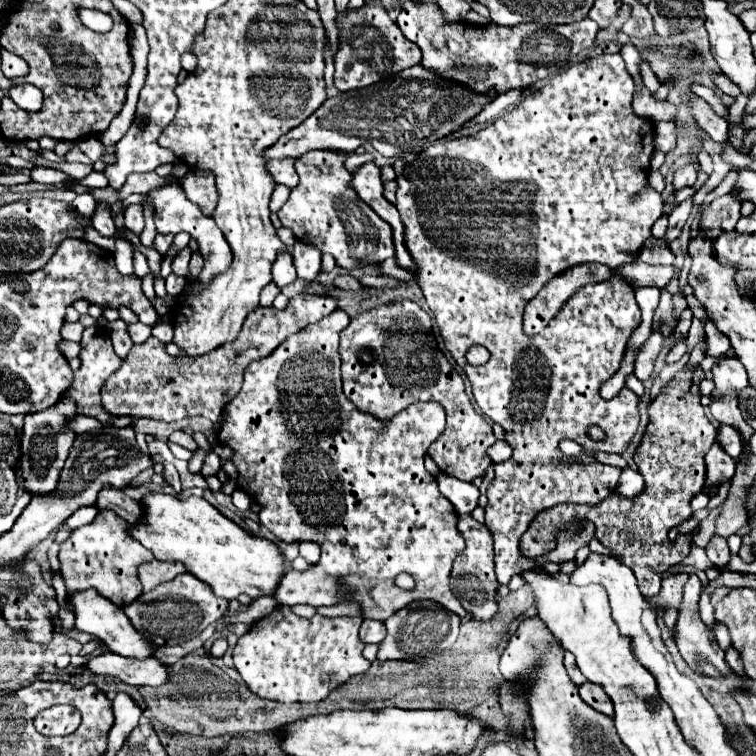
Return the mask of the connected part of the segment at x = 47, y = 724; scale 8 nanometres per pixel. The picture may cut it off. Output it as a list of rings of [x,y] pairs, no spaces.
[[[54,705],[36,715],[34,727],[42,735],[68,735],[80,725],[80,713],[72,705]]]

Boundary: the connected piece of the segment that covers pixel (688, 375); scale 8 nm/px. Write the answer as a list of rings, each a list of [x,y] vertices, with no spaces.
[[[696,367],[694,371],[682,369],[648,405],[650,421],[634,453],[634,461],[640,463],[640,473],[645,481],[642,493],[632,499],[612,493],[598,505],[564,503],[540,511],[520,541],[522,553],[526,557],[538,557],[552,551],[558,531],[576,529],[579,523],[592,521],[596,525],[598,541],[618,559],[624,559],[628,567],[632,567],[638,577],[642,595],[658,595],[664,573],[690,553],[692,539],[698,533],[696,527],[688,535],[678,535],[676,541],[668,539],[670,529],[682,525],[692,517],[690,497],[696,491],[702,491],[706,485],[704,455],[718,433],[704,415],[696,379],[704,379],[700,367]]]

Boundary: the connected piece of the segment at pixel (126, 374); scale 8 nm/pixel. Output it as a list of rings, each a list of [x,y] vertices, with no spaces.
[[[312,293],[292,297],[286,309],[258,307],[254,313],[248,313],[238,337],[232,343],[222,345],[202,357],[194,357],[194,361],[178,361],[178,357],[170,357],[164,351],[164,343],[160,343],[156,337],[148,337],[144,343],[132,345],[118,373],[106,381],[102,387],[102,405],[112,415],[150,417],[166,423],[180,421],[188,415],[200,415],[216,425],[220,421],[222,407],[238,395],[244,369],[250,361],[270,355],[288,335],[320,321],[334,309],[336,299]]]

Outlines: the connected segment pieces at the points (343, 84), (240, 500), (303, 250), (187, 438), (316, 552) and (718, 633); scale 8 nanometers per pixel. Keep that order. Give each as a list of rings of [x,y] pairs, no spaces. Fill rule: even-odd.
[[[370,1],[360,9],[346,9],[338,13],[336,25],[340,47],[334,57],[334,85],[338,87],[338,91],[368,87],[384,77],[390,77],[406,67],[420,63],[418,45],[402,35],[400,27],[390,19],[388,11],[382,5],[378,7],[376,1]]]
[[[236,489],[234,493],[232,493],[232,503],[236,505],[236,509],[240,511],[240,513],[250,513],[250,497],[246,495],[246,493],[242,493],[242,489]]]
[[[296,241],[292,249],[292,257],[294,257],[294,265],[300,279],[312,283],[322,273],[322,253],[318,253],[318,249]]]
[[[180,431],[172,433],[172,435],[170,435],[170,441],[178,443],[178,445],[182,445],[182,447],[186,447],[186,449],[198,449],[196,441],[192,439],[192,435],[186,435],[186,433],[180,433]]]
[[[312,541],[308,543],[300,543],[300,555],[310,563],[310,565],[316,565],[318,559],[320,559],[320,547]]]
[[[719,622],[714,626],[712,633],[722,650],[727,650],[731,645],[730,635],[727,627]]]

